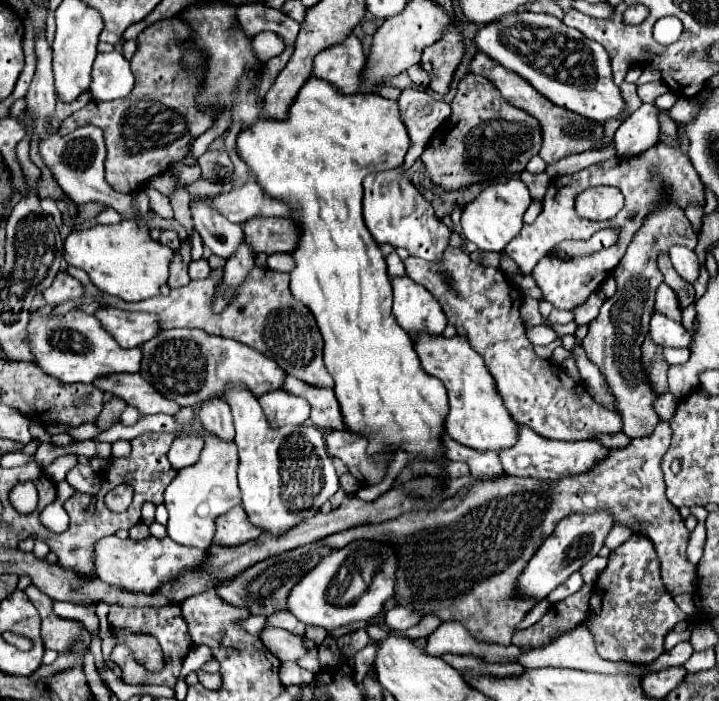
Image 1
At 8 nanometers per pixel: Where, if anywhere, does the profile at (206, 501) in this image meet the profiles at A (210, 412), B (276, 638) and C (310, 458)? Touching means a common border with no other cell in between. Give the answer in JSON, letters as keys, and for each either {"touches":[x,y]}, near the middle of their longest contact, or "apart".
{"A":{"touches":[212,431]},"B":"apart","C":{"touches":[237,470]}}

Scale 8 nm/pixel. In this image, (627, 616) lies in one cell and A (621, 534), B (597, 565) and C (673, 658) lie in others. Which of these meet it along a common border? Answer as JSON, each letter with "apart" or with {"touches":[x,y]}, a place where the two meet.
{"A":{"touches":[623,542]},"B":{"touches":[602,571]},"C":{"touches":[658,656]}}

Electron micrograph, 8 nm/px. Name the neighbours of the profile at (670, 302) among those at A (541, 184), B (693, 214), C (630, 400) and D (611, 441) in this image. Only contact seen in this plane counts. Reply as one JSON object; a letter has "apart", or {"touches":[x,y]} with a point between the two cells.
{"A":"apart","B":"apart","C":{"touches":[655,295]},"D":"apart"}

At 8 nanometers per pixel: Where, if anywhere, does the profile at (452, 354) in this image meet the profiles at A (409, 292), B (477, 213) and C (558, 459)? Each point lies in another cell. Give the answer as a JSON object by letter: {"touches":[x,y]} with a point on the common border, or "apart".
{"A":{"touches":[426,331]},"B":"apart","C":{"touches":[514,441]}}

